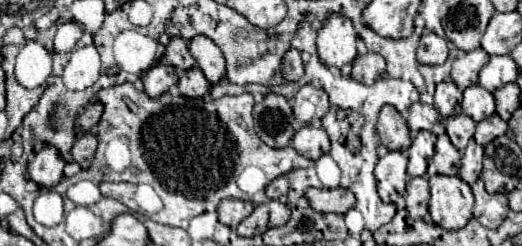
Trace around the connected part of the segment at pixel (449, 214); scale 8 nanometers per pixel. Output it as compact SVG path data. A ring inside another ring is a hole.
M457 176L429 178L429 214L443 230L459 230L473 218L473 194L467 182Z

